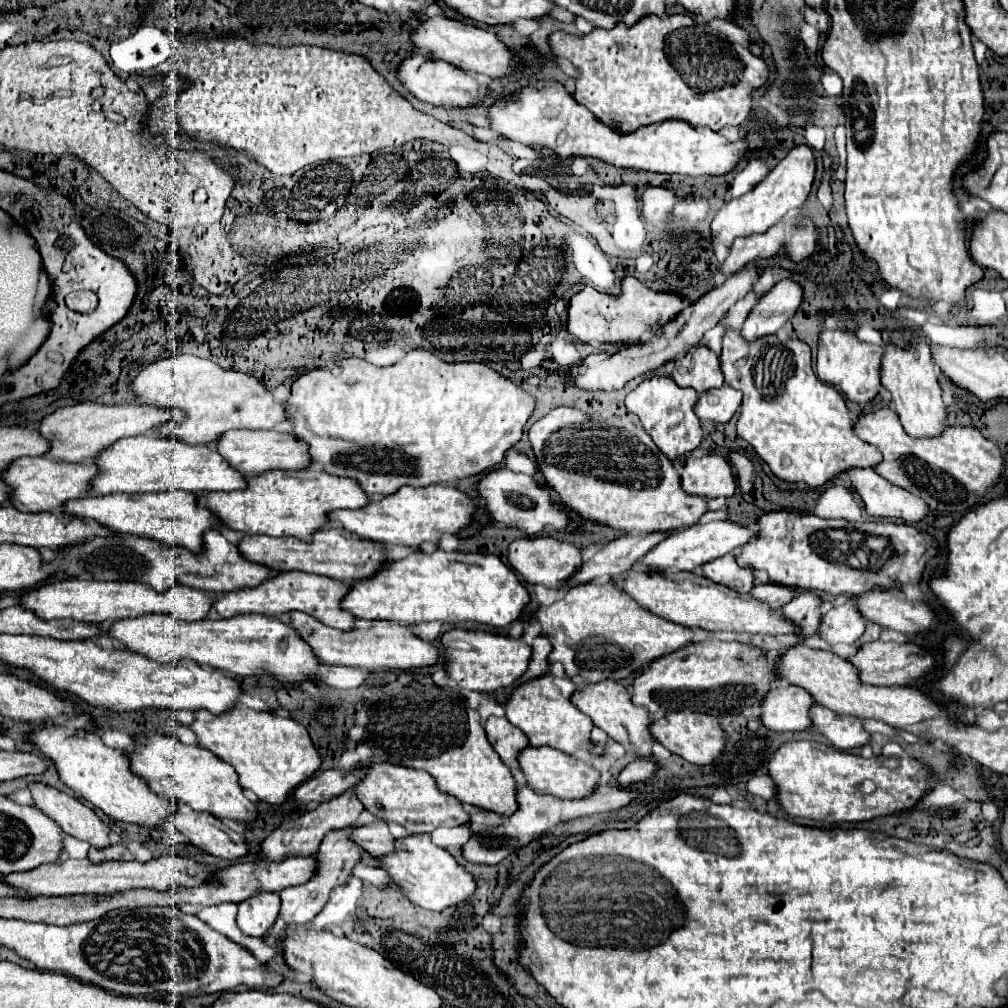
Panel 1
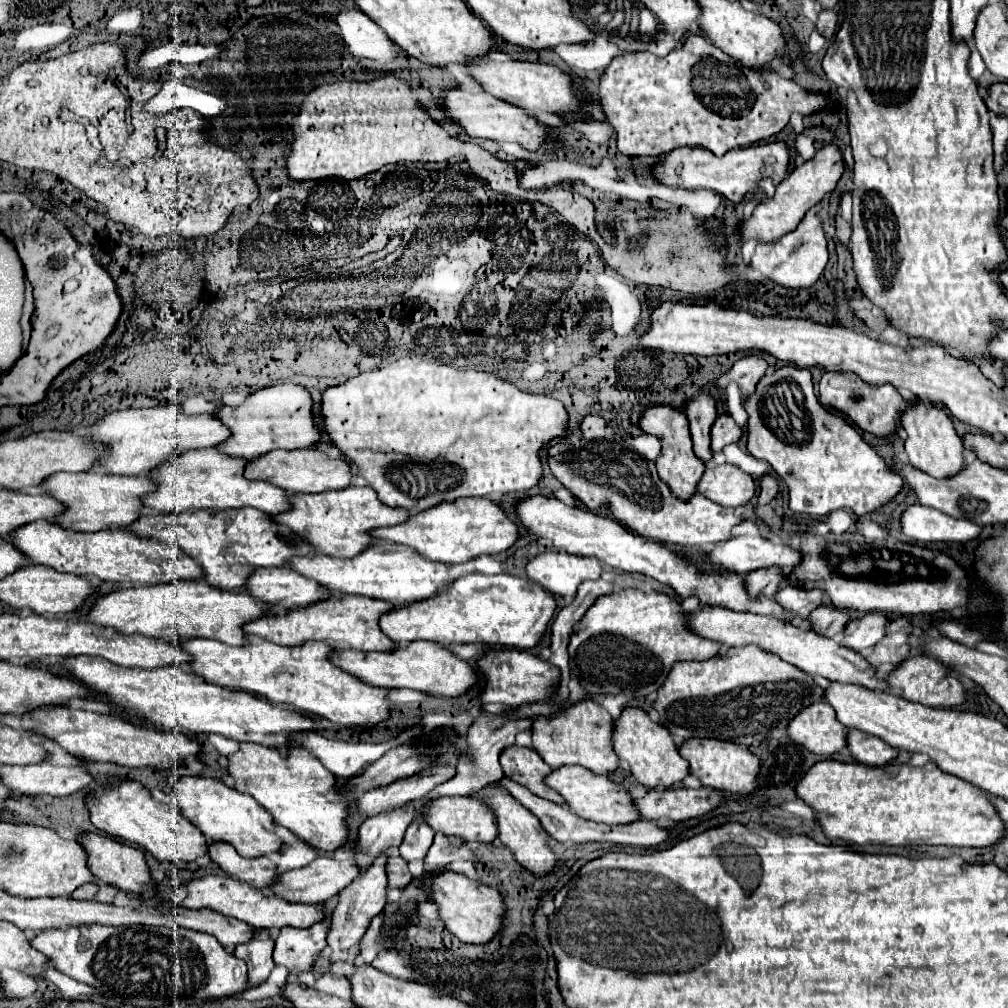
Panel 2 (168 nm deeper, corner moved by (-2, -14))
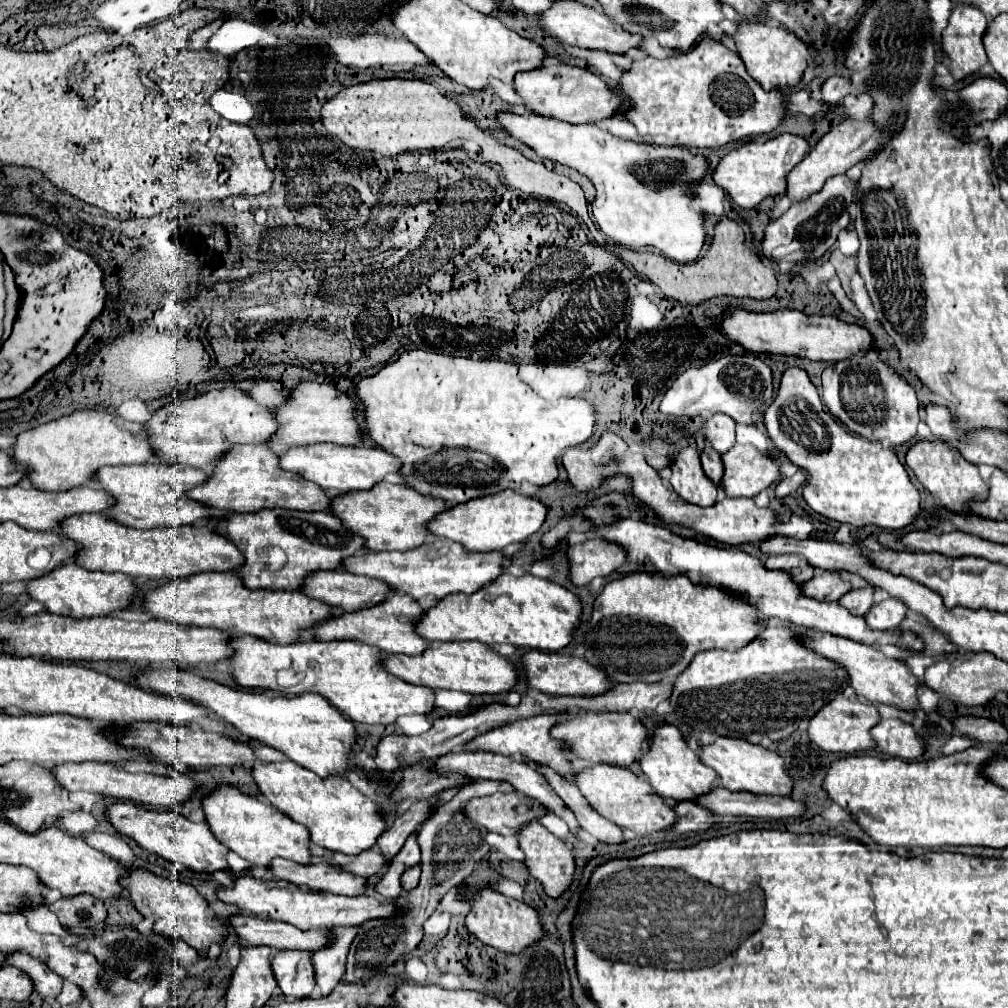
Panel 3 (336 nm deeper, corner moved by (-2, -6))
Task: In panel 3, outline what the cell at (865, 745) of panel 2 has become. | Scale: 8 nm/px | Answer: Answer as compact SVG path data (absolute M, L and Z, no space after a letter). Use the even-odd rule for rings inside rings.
M882 719L872 727L870 735L876 741L876 747L890 757L900 759L918 759L924 753L924 743L920 733L900 719Z

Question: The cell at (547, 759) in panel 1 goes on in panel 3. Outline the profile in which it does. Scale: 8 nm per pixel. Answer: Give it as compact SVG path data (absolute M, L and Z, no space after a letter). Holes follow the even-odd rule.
M596 765L596 767L584 767L576 771L574 783L578 785L580 793L588 799L588 803L608 821L634 831L636 835L648 835L654 831L664 831L668 829L674 821L676 815L674 811L662 801L656 791L644 781L638 779L630 769L626 767L614 767L614 765Z

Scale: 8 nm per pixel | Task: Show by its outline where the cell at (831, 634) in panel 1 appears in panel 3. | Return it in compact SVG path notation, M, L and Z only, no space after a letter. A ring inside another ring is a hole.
M886 599L878 605L872 605L872 609L864 615L864 619L870 629L890 631L900 625L906 613L908 613L908 607L904 607L904 603L900 603L898 599Z

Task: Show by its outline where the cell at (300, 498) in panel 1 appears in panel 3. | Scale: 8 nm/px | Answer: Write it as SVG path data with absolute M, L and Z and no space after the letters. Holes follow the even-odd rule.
M380 481L366 491L348 491L332 497L330 513L338 517L344 523L342 527L352 531L352 535L362 537L368 551L408 551L426 541L426 523L444 509L446 505L442 501L424 497L404 483Z

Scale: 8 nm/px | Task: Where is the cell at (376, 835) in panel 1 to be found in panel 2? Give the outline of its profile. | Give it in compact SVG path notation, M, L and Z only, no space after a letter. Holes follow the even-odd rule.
M392 855L388 859L388 883L390 889L404 889L412 881L412 873L408 871L408 863L400 855Z

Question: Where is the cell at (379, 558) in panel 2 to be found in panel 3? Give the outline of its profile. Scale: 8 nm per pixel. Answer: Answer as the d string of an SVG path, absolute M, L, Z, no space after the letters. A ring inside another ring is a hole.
M430 539L430 545L420 545L410 551L380 551L380 553L364 553L352 555L342 561L342 569L354 575L366 575L378 579L392 587L396 593L408 593L414 599L424 595L432 595L442 599L450 593L472 593L496 579L502 573L502 551L464 551L460 543L452 543L448 539Z

